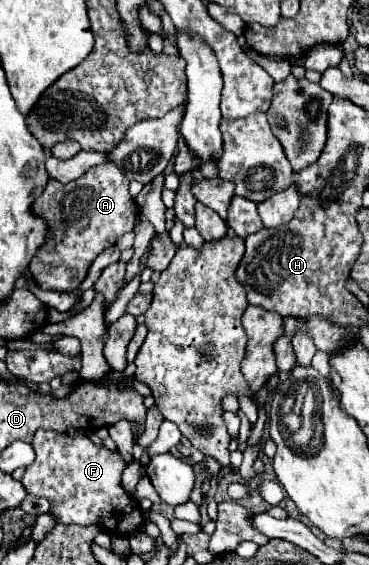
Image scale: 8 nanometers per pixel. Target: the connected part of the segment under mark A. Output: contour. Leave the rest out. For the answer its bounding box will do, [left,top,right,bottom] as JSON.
[31,162,139,292]

